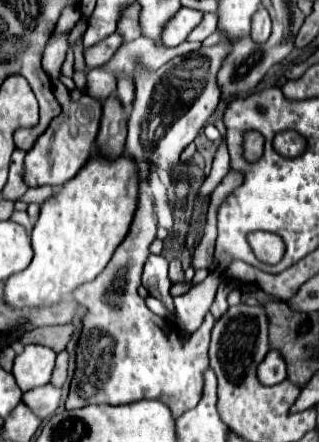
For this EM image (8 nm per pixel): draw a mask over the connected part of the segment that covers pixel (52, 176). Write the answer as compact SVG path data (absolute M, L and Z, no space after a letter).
M57 87L55 95L63 105L63 113L51 121L47 131L37 139L33 149L27 151L25 155L23 181L29 187L63 185L65 181L77 175L77 171L87 163L89 155L93 153L93 145L95 145L95 137L97 137L99 121L101 121L101 101L93 99L91 95L85 95L79 101L73 101L67 95L65 87Z

